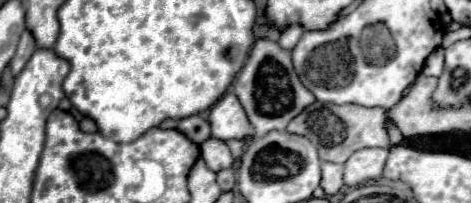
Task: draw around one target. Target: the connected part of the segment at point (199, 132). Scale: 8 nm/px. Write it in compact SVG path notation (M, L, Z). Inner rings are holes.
M191 115L191 117L185 117L179 121L179 127L177 127L181 133L185 133L191 141L195 141L197 145L203 143L209 135L211 135L211 127L209 123L199 117L199 115Z

